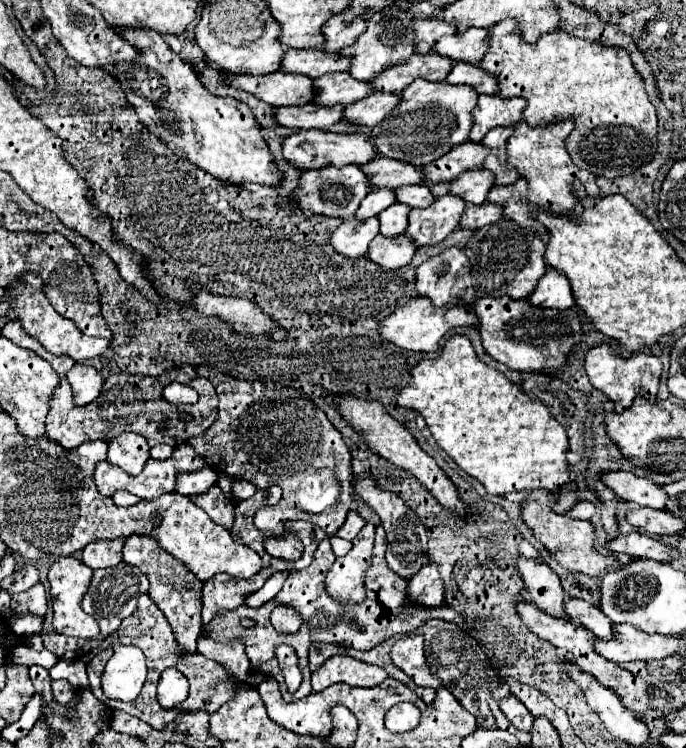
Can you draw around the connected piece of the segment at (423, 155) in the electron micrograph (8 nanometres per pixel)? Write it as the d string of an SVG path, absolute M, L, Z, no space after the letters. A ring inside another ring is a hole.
M414 80L402 90L402 104L390 112L390 116L374 130L374 146L380 156L410 162L416 166L430 164L442 158L450 148L468 140L472 130L472 108L478 100L478 92L468 84L448 84L448 82L428 82Z

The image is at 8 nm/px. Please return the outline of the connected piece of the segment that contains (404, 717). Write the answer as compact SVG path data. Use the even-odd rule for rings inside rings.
M396 704L386 714L386 728L390 732L408 732L420 722L420 710L414 704Z

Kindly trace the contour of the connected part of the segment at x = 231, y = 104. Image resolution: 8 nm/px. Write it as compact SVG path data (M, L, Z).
M136 28L134 32L122 32L122 38L136 46L142 58L130 64L116 64L116 78L128 102L136 108L140 122L160 142L180 158L188 158L196 168L212 174L216 180L232 184L254 182L272 188L282 184L282 172L262 138L262 128L244 102L210 94L194 68L172 52L158 32Z

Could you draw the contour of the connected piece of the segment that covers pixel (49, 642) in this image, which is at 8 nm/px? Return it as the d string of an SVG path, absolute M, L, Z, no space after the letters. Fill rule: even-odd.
M42 636L42 638L44 638L46 650L54 652L60 660L62 660L64 656L68 656L68 654L64 654L64 636Z

